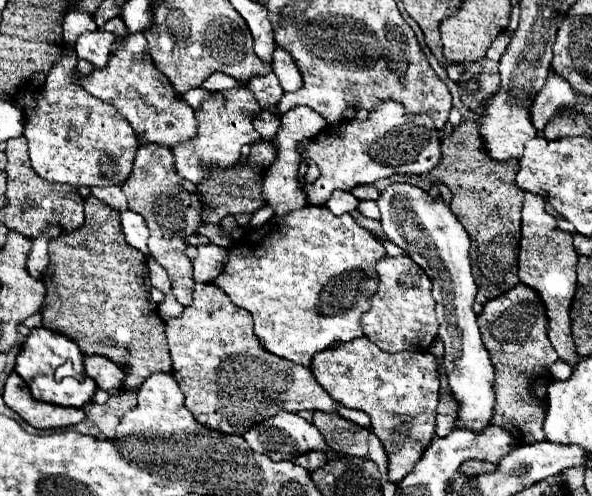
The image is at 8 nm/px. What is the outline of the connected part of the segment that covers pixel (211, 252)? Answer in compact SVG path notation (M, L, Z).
M198 246L198 256L194 258L194 280L196 282L212 282L220 268L228 262L228 250L222 246Z

